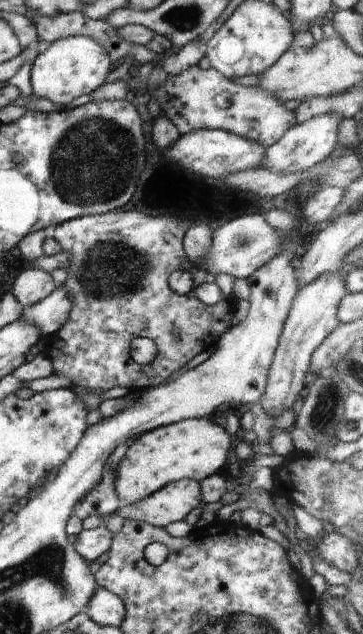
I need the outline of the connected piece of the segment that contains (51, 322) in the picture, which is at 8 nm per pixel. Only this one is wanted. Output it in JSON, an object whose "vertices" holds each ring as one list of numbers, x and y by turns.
{"vertices":[[60,286,37,304,24,307,20,319,29,321,48,337,68,321,72,306,68,290]]}

